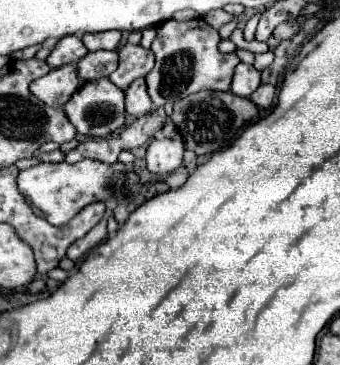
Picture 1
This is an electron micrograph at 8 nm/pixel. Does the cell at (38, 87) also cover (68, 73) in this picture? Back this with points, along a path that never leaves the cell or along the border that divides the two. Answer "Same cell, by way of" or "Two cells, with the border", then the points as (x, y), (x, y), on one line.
Same cell, by way of (59, 87)

